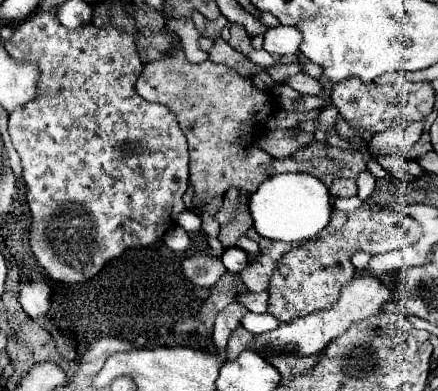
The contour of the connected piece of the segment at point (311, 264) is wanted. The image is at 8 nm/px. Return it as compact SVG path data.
M356 209L348 215L344 229L334 231L326 237L316 237L300 247L286 253L284 261L280 261L276 273L272 275L268 293L268 313L278 317L280 321L294 321L298 317L306 317L314 311L330 309L340 289L354 279L354 265L350 263L350 255L358 249L368 253L384 253L388 247L402 247L406 243L416 243L420 239L420 227L410 217L402 217L394 211L370 211L370 209Z

